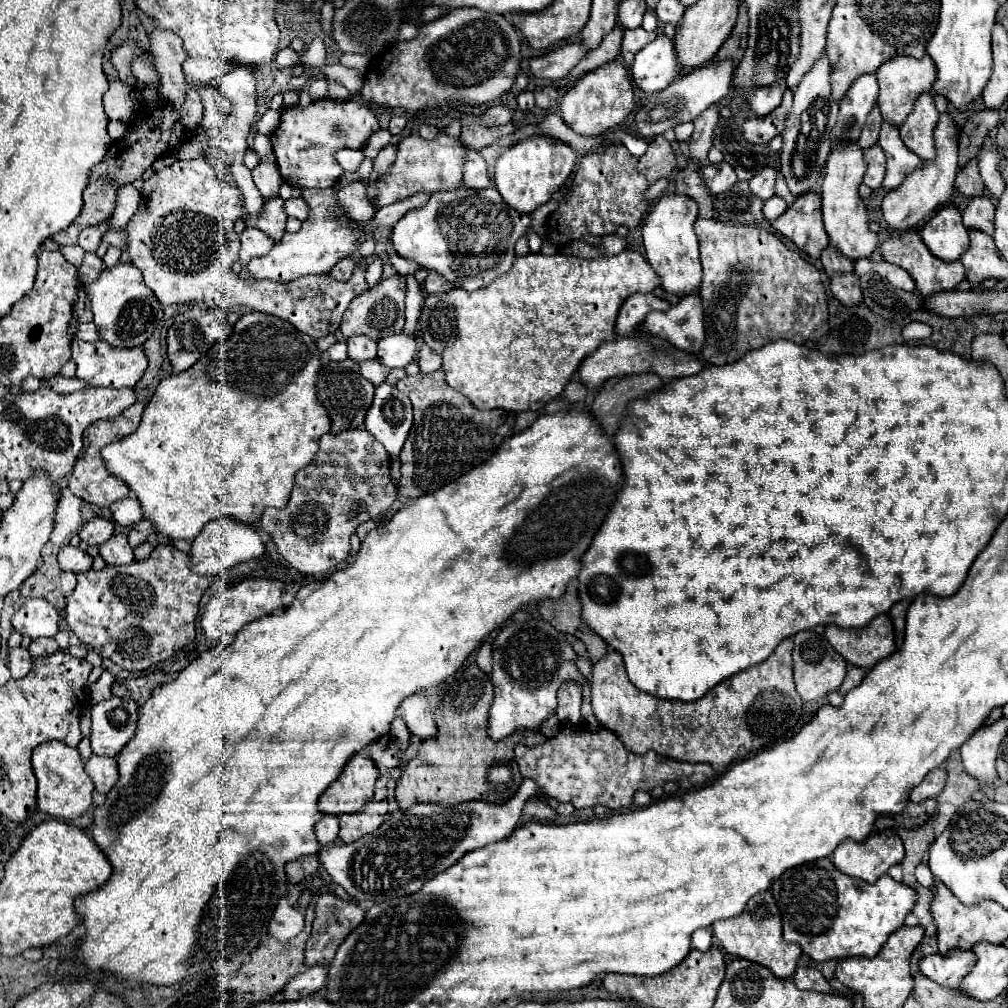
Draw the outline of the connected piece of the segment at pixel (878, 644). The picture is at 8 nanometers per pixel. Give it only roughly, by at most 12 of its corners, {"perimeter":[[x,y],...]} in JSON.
{"perimeter":[[893,623],[827,625],[825,639],[847,663],[873,669],[895,651]]}

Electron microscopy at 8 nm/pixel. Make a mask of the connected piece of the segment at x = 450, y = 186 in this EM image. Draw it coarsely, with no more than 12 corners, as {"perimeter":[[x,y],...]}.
{"perimeter":[[407,135],[373,209],[461,185],[465,147]]}

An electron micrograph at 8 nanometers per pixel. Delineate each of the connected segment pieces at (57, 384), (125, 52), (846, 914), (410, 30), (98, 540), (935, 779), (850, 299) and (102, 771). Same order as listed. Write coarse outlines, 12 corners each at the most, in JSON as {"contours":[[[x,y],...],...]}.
{"contours":[[[57,375],[49,379],[49,387],[67,395],[87,387],[77,379]],[[127,41],[111,55],[119,79],[141,89],[129,71],[133,57],[141,55],[137,43]],[[831,859],[771,893],[785,941],[817,963],[875,957],[915,891],[865,883]],[[411,22],[401,25],[399,41],[408,41],[418,35],[419,28]],[[103,517],[87,521],[79,537],[101,545],[113,535],[113,523]],[[943,767],[933,769],[913,791],[919,803],[937,797],[947,781]],[[837,273],[829,289],[843,305],[861,303],[859,277]],[[115,757],[85,763],[95,791],[107,795],[119,777]]]}

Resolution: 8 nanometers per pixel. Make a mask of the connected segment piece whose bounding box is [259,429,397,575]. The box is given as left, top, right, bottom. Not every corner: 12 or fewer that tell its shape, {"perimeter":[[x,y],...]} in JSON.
{"perimeter":[[365,429],[319,439],[259,525],[303,575],[349,557],[397,489]]}

